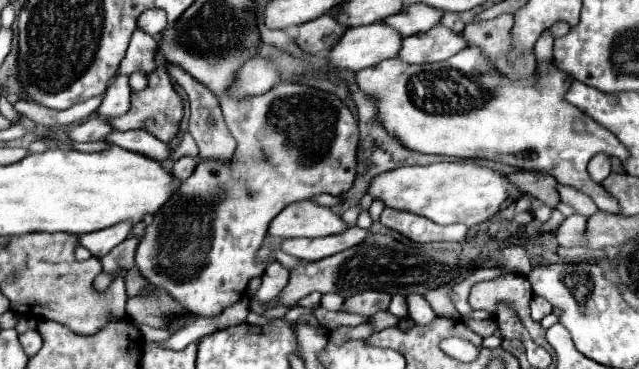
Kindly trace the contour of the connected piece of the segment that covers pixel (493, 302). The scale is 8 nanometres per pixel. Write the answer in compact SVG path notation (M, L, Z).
M508 273L494 280L476 283L470 290L468 302L473 309L487 309L495 313L499 301L511 301L519 311L519 319L531 333L531 339L553 353L551 345L545 339L545 329L531 319L529 303L533 299L533 291L526 276Z

